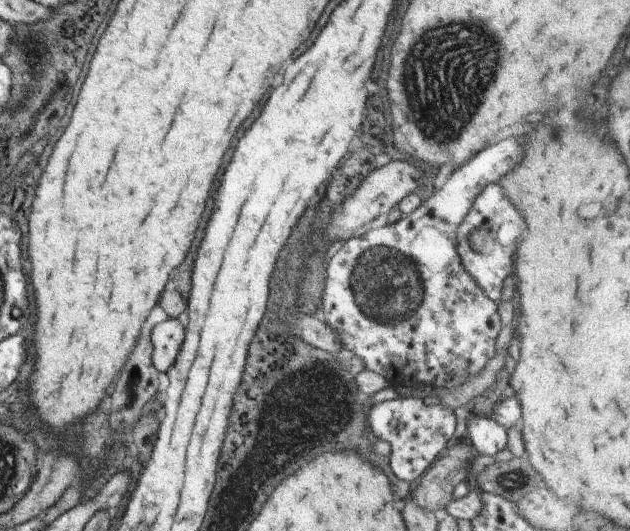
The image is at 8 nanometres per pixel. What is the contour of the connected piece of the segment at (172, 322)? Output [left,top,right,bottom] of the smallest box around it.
[151,319,184,372]

